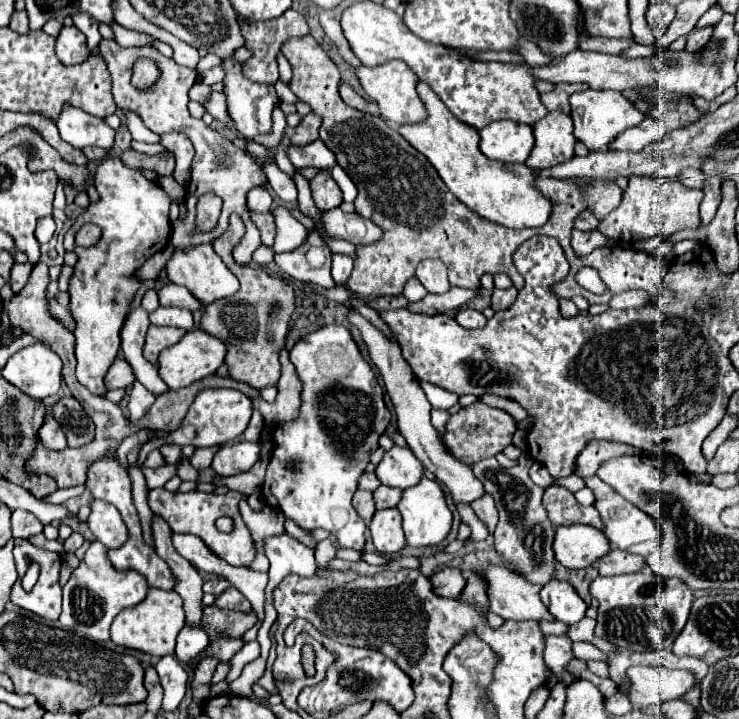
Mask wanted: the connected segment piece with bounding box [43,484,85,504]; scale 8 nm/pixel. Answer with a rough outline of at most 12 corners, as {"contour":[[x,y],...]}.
{"contour":[[84,484],[58,489],[46,496],[47,503],[62,504],[85,491]]}

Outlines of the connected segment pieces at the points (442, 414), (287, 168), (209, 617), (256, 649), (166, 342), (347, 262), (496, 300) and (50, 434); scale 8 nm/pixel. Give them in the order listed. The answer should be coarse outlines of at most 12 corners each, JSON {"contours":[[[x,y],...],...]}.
{"contours":[[[431,410],[431,422],[443,434],[450,417],[447,411]],[[285,135],[276,150],[275,162],[293,179],[295,168],[287,156],[290,139]],[[203,607],[209,637],[241,637],[257,623],[257,613]],[[259,641],[249,643],[233,657],[225,681],[235,681],[247,663],[261,653]],[[155,327],[147,331],[143,357],[157,363],[157,355],[185,335],[183,329]],[[335,253],[333,255],[333,281],[345,285],[353,259]],[[493,289],[495,311],[507,309],[517,297],[517,289]],[[45,417],[39,429],[43,447],[59,451],[67,447],[61,425]]]}

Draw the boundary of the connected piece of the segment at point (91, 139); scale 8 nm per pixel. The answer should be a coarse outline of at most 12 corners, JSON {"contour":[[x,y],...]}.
{"contour":[[65,105],[57,127],[73,147],[113,147],[99,117]]}

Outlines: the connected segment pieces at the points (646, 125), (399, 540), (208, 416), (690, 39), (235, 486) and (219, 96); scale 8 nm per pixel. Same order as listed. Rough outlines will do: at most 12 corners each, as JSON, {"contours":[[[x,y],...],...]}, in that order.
{"contours":[[[647,117],[625,129],[609,147],[641,151],[659,141],[667,129],[661,119]],[[397,509],[375,511],[369,523],[379,553],[407,545]],[[205,389],[181,427],[147,441],[213,447],[239,437],[253,403],[237,389]],[[695,27],[687,33],[687,49],[697,51],[709,41],[711,27]],[[265,461],[233,477],[219,477],[217,485],[227,485],[243,495],[257,493],[265,479]],[[211,93],[207,113],[223,121],[239,139],[245,139],[227,111],[225,93]]]}

